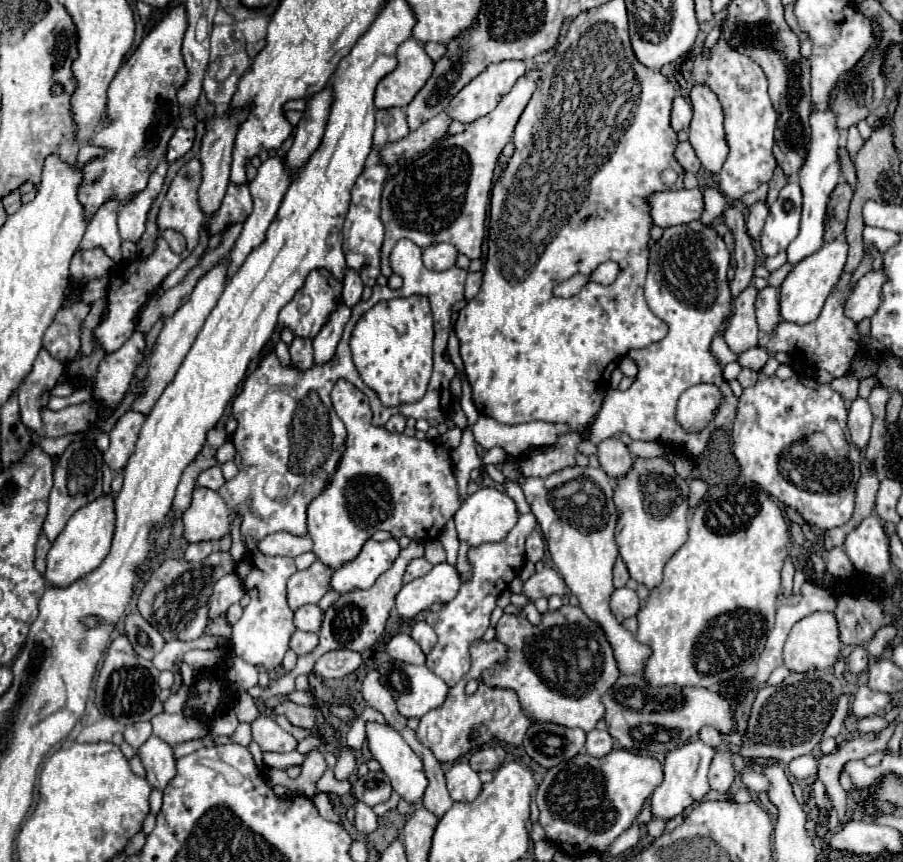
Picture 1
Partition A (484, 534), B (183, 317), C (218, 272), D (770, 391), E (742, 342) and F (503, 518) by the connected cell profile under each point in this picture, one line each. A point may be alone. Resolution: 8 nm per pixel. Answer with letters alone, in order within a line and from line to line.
A F
B C
D
E

